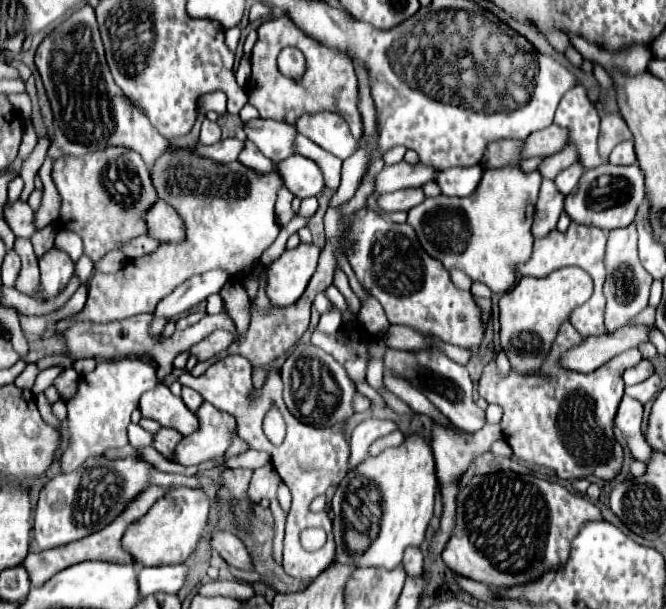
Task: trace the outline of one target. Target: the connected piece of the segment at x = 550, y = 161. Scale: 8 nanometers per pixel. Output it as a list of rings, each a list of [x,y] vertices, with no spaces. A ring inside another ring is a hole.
[[[564,147],[562,151],[544,157],[542,163],[538,165],[538,171],[546,179],[554,179],[560,171],[564,171],[566,167],[570,167],[572,163],[574,163],[574,149],[566,149]]]

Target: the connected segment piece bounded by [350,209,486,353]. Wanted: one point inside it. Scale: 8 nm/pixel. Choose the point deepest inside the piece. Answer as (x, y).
(415, 290)

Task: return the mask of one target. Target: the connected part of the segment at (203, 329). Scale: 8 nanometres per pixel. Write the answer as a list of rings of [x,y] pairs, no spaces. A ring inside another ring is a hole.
[[[226,311],[218,313],[218,315],[206,315],[202,317],[196,325],[184,329],[182,333],[174,333],[172,337],[160,341],[160,337],[152,337],[148,333],[148,325],[152,321],[152,315],[144,313],[144,315],[134,315],[126,321],[114,321],[110,325],[90,325],[90,323],[84,323],[84,325],[74,325],[74,329],[68,329],[64,333],[64,337],[68,339],[68,347],[70,347],[70,353],[76,357],[76,359],[82,359],[82,357],[104,357],[104,359],[116,359],[116,357],[126,357],[126,355],[150,355],[160,367],[162,367],[162,379],[166,375],[170,375],[172,371],[172,361],[178,353],[190,349],[190,345],[206,339],[208,335],[212,335],[214,331],[222,329],[222,331],[230,331],[230,333],[236,333],[236,325],[234,321],[230,319],[230,315]]]

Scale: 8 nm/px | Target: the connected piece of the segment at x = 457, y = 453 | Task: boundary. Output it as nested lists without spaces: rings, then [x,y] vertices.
[[[436,423],[434,427],[434,443],[432,443],[432,451],[434,451],[434,459],[436,459],[436,475],[438,475],[438,481],[440,481],[440,489],[442,489],[442,499],[444,499],[444,513],[442,513],[442,519],[440,519],[440,533],[434,537],[434,543],[430,547],[432,553],[442,553],[448,537],[450,537],[450,529],[454,527],[454,499],[456,499],[456,493],[458,493],[458,487],[456,487],[456,481],[458,477],[468,469],[470,461],[480,455],[480,453],[486,453],[490,449],[490,445],[502,437],[502,431],[500,431],[500,423],[489,424],[486,423],[476,435],[456,435],[454,431],[442,427]]]

